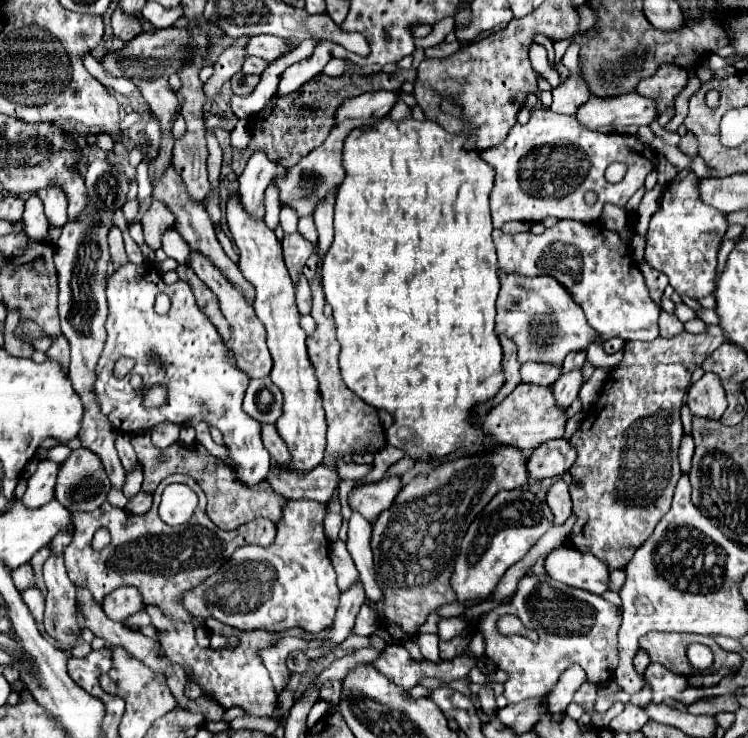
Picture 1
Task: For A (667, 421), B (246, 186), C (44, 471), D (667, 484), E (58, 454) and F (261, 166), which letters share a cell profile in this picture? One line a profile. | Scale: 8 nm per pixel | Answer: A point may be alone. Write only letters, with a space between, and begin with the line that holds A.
A D
B F
C
E

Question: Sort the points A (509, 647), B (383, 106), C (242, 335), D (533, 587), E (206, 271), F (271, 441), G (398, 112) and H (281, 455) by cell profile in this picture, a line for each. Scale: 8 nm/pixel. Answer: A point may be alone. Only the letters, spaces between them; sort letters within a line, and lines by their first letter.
A D
B
C E
F H
G

